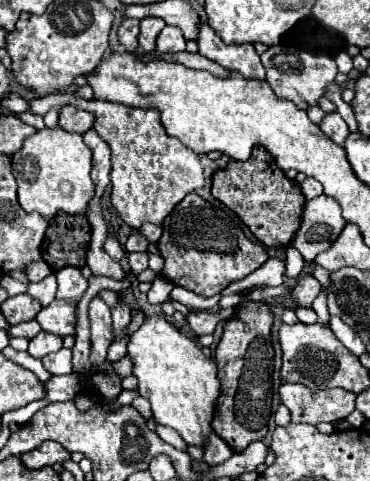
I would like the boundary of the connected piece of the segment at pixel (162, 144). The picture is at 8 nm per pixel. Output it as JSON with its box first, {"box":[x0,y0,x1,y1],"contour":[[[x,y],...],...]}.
{"box":[31,92,205,230],"contour":[[[67,92],[67,94],[51,94],[33,100],[31,112],[43,116],[49,108],[61,108],[65,104],[73,104],[81,110],[95,114],[95,130],[111,146],[113,152],[111,204],[115,206],[123,222],[129,224],[133,230],[141,228],[145,222],[161,224],[189,192],[205,184],[199,156],[195,156],[177,138],[165,134],[157,110],[131,108],[107,100],[83,100]]]}

